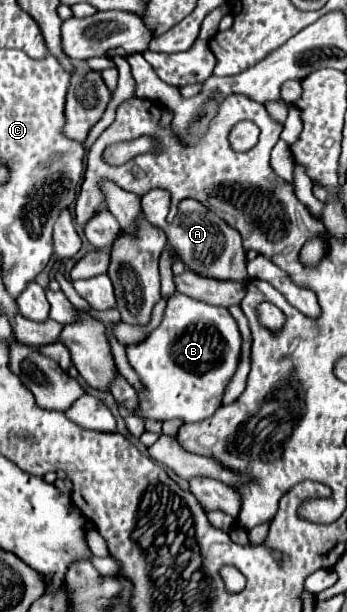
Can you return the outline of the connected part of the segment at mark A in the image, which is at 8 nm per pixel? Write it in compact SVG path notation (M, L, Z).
M184 199L178 207L178 213L172 225L164 227L168 243L176 257L186 263L190 271L202 277L220 279L220 281L248 281L246 273L246 251L242 247L242 237L236 229L228 227L218 215L208 211L202 203L194 199Z

